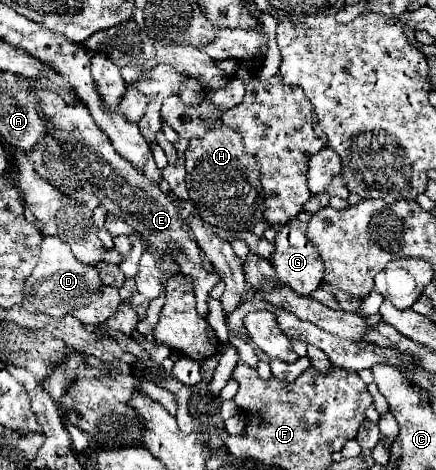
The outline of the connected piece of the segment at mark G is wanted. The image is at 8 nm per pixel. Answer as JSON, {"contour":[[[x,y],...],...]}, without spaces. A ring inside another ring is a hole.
{"contour":[[[292,219],[286,225],[282,225],[278,229],[276,235],[276,251],[274,251],[274,259],[272,265],[276,267],[278,279],[288,285],[292,291],[296,291],[298,295],[310,295],[314,289],[320,287],[322,283],[322,275],[324,275],[324,261],[320,259],[320,253],[316,251],[316,247],[312,247],[312,243],[308,243],[306,239],[306,223]]]}

